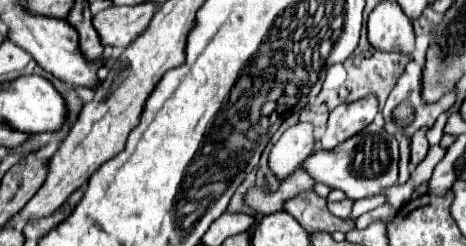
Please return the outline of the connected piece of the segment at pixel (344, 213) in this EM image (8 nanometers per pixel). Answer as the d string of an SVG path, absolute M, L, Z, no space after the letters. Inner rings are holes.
M344 199L344 201L336 201L336 203L328 203L328 209L336 217L350 217L352 205L354 205L352 199Z

